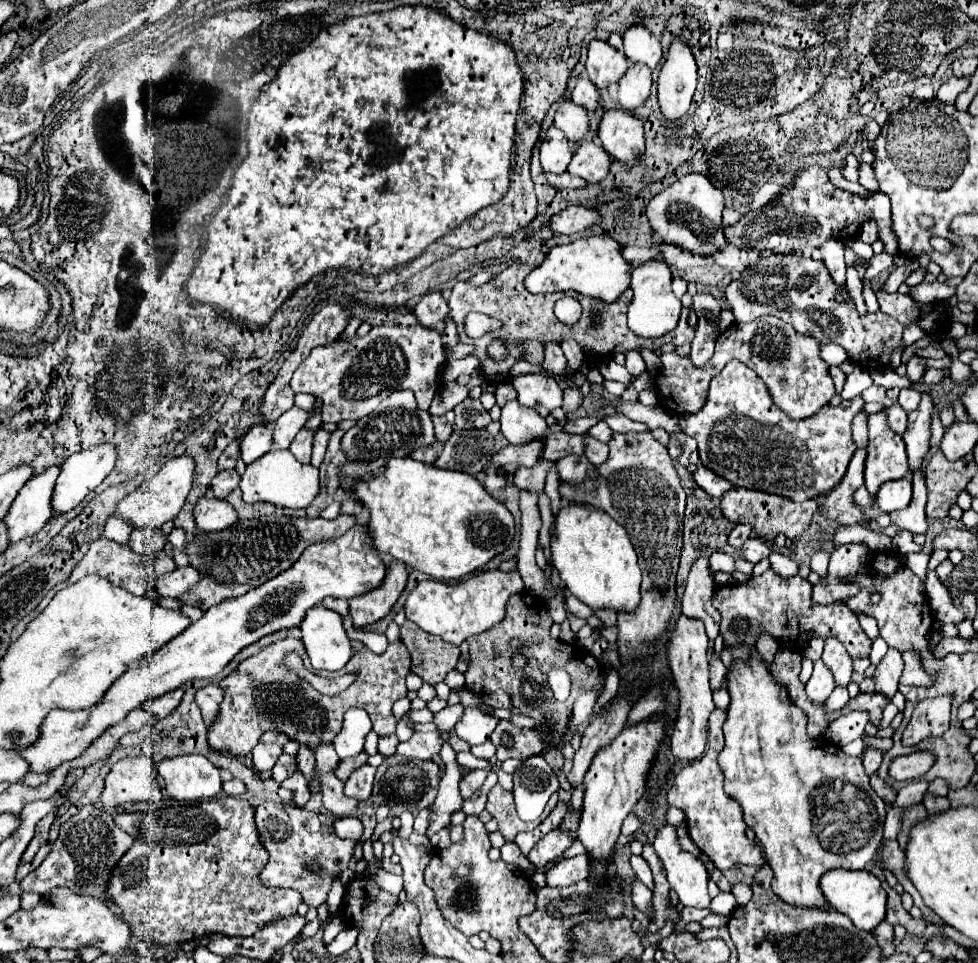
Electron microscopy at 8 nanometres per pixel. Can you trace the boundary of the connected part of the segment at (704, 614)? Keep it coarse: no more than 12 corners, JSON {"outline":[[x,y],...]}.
{"outline":[[708,556],[694,560],[682,612],[718,636],[720,612],[712,606],[714,576]]}

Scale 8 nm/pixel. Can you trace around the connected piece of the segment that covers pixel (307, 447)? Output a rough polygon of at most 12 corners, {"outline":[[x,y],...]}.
{"outline":[[302,428],[290,452],[298,462],[310,464],[314,430]]}

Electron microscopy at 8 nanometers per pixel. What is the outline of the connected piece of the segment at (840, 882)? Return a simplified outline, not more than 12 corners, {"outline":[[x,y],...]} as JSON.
{"outline":[[868,870],[820,878],[826,902],[856,928],[874,930],[886,892]]}

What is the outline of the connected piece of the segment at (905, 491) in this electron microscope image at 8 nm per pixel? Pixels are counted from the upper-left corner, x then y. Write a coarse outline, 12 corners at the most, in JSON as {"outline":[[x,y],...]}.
{"outline":[[910,478],[884,482],[876,504],[888,514],[906,508]]}

